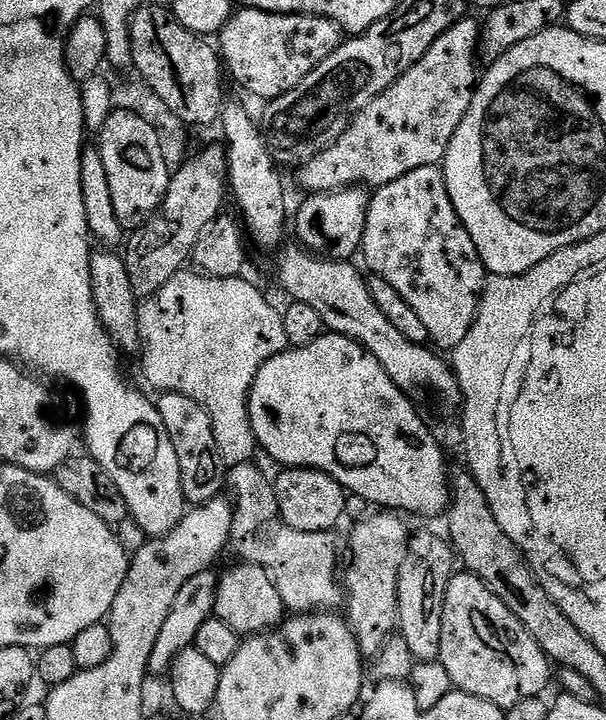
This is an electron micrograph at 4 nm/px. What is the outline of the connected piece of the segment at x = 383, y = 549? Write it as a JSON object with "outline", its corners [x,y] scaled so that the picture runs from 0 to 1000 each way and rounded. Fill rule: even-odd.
{"outline":[[[627,708],[619,714],[622,717],[601,717],[574,750],[574,772],[581,785],[574,789],[574,817],[571,811],[571,860],[596,907],[607,914],[622,913],[642,885],[655,876],[657,803],[677,749],[665,715],[645,708]]]}

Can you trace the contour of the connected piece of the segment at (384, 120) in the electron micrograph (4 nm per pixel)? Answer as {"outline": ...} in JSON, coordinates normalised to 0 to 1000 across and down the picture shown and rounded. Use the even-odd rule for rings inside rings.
{"outline":[[[761,25],[736,47],[703,69],[703,75],[670,103],[663,103],[637,126],[619,133],[609,144],[599,146],[583,161],[578,175],[535,211],[505,225],[493,235],[495,256],[503,268],[554,267],[561,261],[606,258],[619,264],[663,247],[677,236],[690,236],[696,231],[724,229],[743,203],[743,192],[749,192],[749,181],[762,175],[762,164],[769,164],[769,153],[776,153],[779,133],[789,115],[789,63],[792,60],[794,29]]]}

